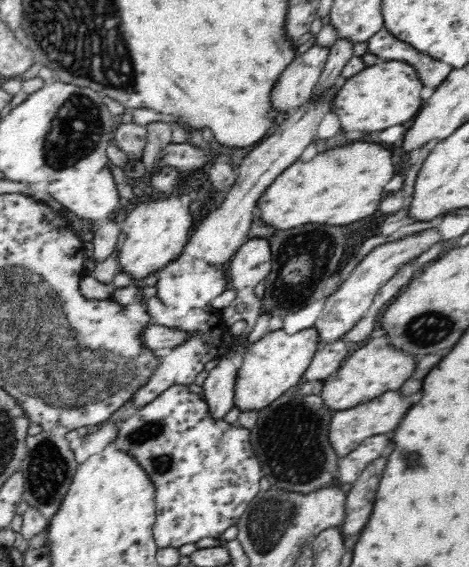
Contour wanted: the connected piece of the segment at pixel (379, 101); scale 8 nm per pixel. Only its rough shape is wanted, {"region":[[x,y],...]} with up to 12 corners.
{"region":[[403,61],[363,69],[333,94],[345,131],[415,117],[423,83]]}

